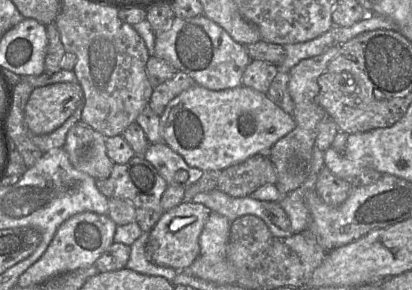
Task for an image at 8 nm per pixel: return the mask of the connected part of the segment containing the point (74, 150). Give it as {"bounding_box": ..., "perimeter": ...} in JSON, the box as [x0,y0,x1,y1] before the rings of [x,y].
{"bounding_box":[63,123,114,180],"perimeter":[[[75,123],[68,131],[63,149],[73,167],[96,180],[107,179],[114,162],[108,157],[106,137],[84,123]]]}

